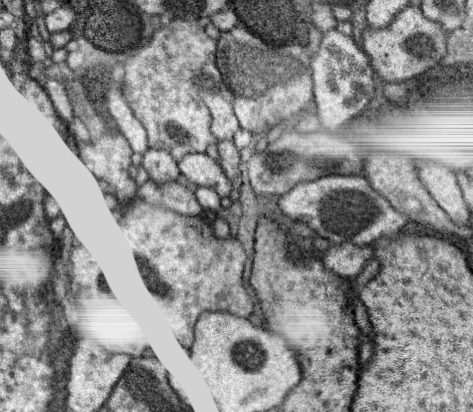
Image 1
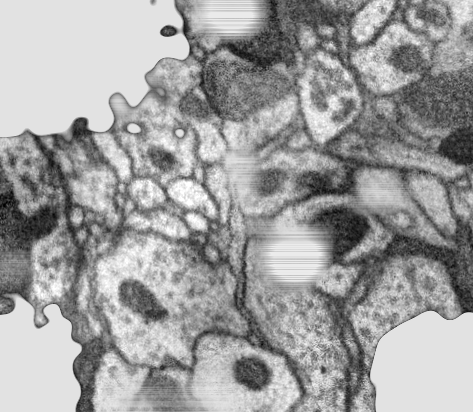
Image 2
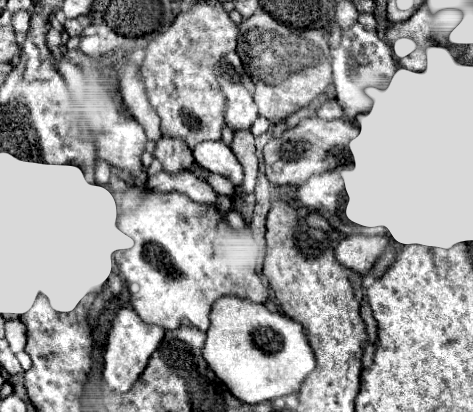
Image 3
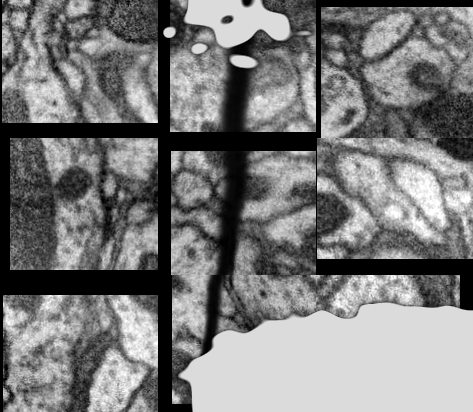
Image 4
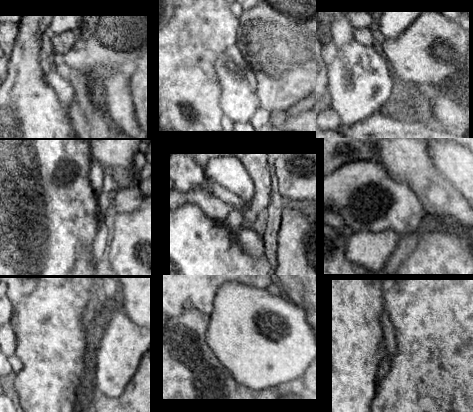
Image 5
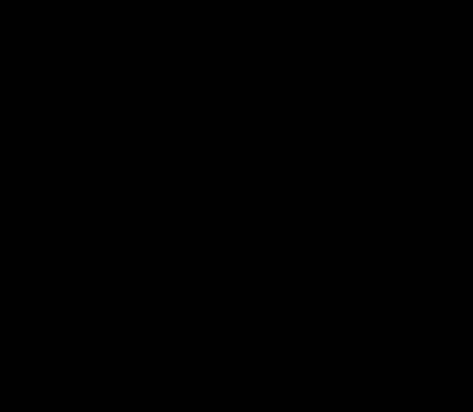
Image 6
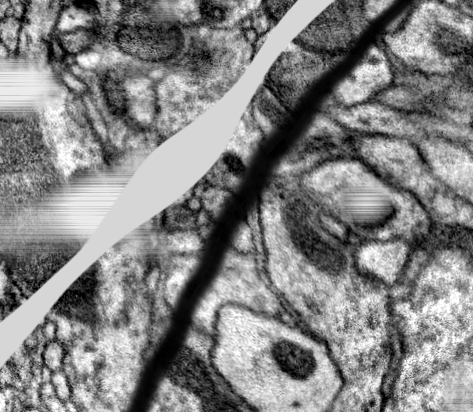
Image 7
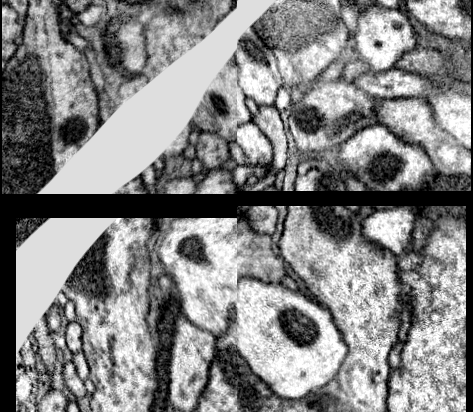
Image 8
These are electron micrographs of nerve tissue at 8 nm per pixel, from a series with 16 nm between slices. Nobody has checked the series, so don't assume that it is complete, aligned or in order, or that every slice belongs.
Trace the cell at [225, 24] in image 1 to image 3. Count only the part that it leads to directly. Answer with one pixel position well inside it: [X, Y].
[248, 6]

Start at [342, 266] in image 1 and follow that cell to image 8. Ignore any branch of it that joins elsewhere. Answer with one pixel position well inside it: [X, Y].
[391, 230]

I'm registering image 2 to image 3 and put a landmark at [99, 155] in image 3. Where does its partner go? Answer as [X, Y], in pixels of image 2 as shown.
[72, 199]

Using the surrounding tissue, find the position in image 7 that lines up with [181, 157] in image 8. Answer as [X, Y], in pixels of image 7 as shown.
[184, 207]

